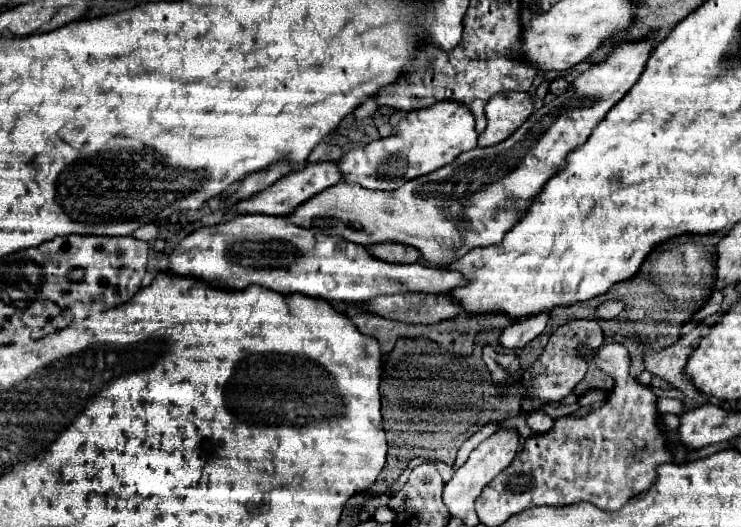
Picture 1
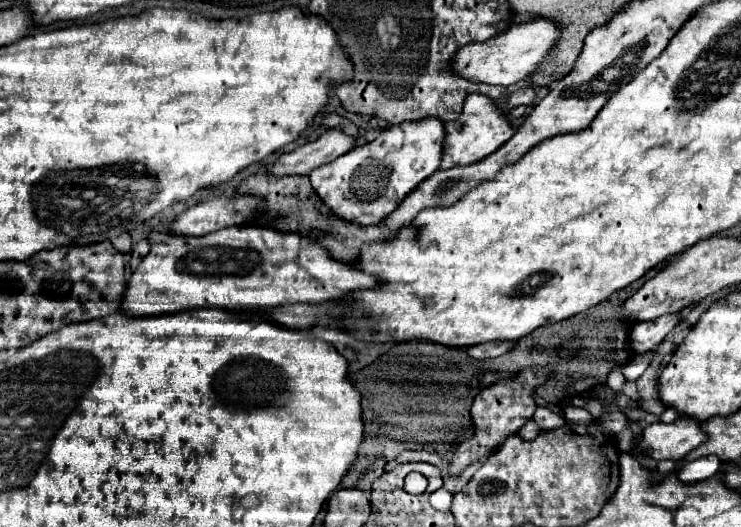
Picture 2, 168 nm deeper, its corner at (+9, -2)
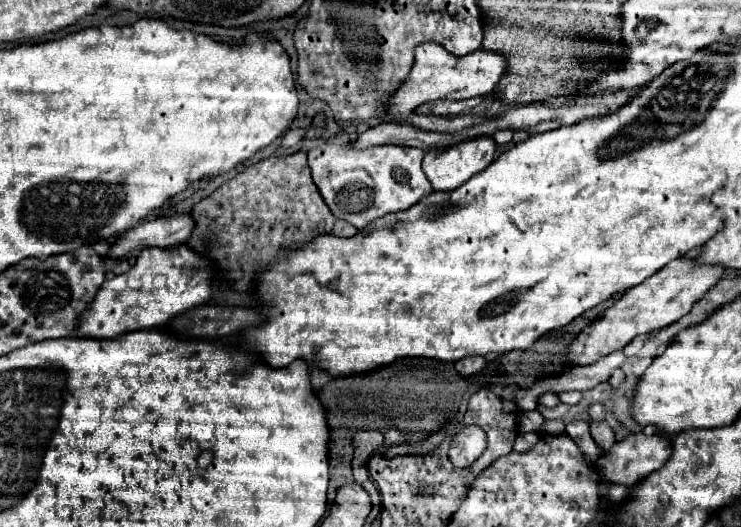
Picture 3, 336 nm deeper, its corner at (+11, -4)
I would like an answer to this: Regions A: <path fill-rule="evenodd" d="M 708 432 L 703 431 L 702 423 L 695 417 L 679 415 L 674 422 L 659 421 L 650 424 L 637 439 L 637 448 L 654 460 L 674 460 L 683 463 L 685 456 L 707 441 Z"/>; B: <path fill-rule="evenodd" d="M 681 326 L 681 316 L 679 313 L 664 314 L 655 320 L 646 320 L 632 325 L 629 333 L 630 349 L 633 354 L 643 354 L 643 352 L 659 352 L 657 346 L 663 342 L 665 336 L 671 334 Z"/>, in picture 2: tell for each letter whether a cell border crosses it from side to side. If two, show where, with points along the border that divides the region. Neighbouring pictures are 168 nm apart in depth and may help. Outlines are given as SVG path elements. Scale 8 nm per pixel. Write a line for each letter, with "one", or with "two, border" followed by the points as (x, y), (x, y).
A: one
B: one

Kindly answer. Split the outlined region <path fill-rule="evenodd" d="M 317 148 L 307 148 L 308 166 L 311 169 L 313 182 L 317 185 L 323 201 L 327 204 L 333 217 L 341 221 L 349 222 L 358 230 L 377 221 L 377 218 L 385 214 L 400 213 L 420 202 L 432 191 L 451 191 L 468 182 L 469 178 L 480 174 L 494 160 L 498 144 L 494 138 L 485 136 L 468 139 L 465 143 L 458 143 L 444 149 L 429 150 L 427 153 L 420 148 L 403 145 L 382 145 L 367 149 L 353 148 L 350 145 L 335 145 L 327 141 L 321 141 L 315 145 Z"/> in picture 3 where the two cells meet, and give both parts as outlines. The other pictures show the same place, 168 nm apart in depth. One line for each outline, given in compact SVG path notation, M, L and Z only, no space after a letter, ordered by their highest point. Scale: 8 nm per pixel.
M485 136L468 139L465 143L458 143L444 149L429 150L423 157L422 170L429 179L432 191L451 191L468 182L469 178L480 174L494 160L498 144L494 138Z
M321 141L315 145L317 148L307 148L308 166L311 169L313 182L317 185L323 201L327 204L333 217L341 221L349 222L358 230L377 221L377 218L385 214L400 213L407 210L425 198L432 192L429 179L425 177L422 170L422 160L425 151L420 148L407 147L403 145L382 145L367 149L353 148L350 145L335 145L327 141Z

